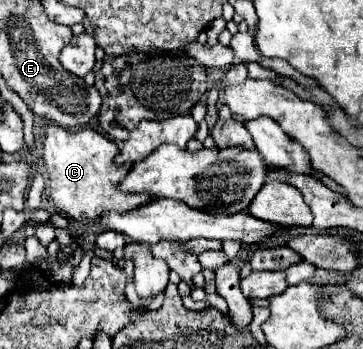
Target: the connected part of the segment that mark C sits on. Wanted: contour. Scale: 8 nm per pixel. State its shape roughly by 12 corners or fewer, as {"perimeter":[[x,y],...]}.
{"perimeter":[[49,124],[51,200],[71,220],[129,212],[153,196],[121,192],[133,164],[93,128]]}

